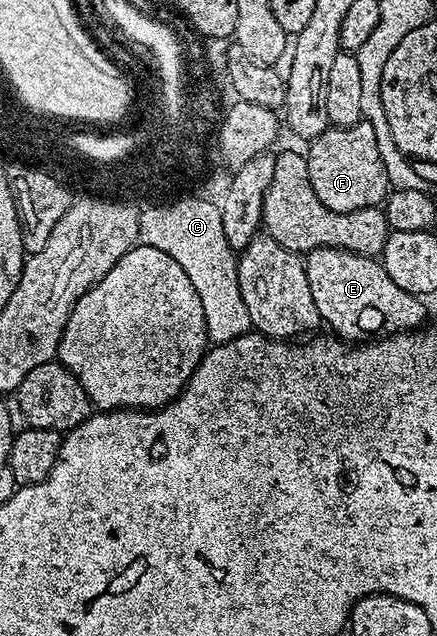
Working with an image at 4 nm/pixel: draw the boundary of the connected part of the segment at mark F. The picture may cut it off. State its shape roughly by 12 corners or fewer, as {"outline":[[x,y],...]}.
{"outline":[[330,126],[307,148],[322,206],[375,208],[390,187],[372,126]]}

